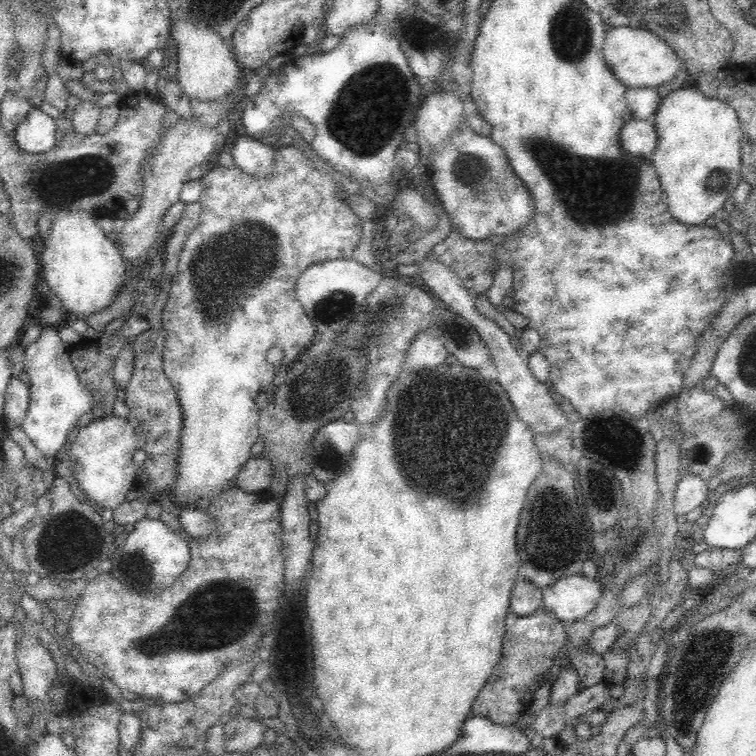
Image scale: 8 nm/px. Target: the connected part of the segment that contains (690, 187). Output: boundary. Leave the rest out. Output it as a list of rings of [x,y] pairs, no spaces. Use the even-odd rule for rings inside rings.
[[[680,88],[663,98],[654,118],[658,140],[648,158],[658,173],[661,189],[667,195],[668,210],[672,218],[681,224],[704,224],[716,212],[725,208],[725,203],[742,180],[741,146],[744,133],[737,113],[730,105],[716,97],[706,97],[696,88]]]

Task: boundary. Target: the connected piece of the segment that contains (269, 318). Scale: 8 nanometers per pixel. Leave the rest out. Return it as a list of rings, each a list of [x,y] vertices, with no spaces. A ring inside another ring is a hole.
[[[286,146],[275,152],[275,171],[272,176],[252,176],[240,170],[236,166],[225,168],[216,166],[216,168],[208,169],[203,174],[202,192],[199,196],[201,204],[201,215],[199,224],[194,230],[188,234],[184,243],[180,260],[178,260],[178,272],[173,276],[168,300],[162,311],[161,320],[163,322],[164,352],[163,352],[163,372],[170,380],[173,389],[176,391],[180,406],[182,407],[182,430],[179,442],[177,477],[173,484],[171,492],[174,493],[174,502],[178,506],[203,505],[205,502],[218,495],[219,492],[226,489],[230,481],[237,478],[240,470],[248,462],[252,456],[252,446],[258,441],[259,432],[259,416],[260,410],[256,407],[256,398],[258,392],[268,386],[276,372],[287,370],[292,366],[294,360],[302,352],[306,352],[306,348],[311,350],[317,344],[320,338],[311,318],[308,318],[300,306],[300,302],[296,300],[296,292],[294,292],[294,282],[298,280],[298,276],[316,262],[326,262],[334,259],[350,259],[352,252],[361,240],[362,223],[359,217],[348,208],[345,200],[340,200],[336,195],[338,190],[338,176],[333,174],[329,169],[320,165],[317,160],[310,160],[302,150],[294,148],[294,146]],[[272,346],[280,346],[284,352],[284,360],[280,364],[268,362],[268,352]]]

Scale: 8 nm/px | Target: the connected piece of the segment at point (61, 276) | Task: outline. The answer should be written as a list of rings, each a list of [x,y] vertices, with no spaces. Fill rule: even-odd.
[[[62,210],[54,214],[53,219],[52,229],[44,235],[44,250],[39,250],[41,275],[50,291],[58,296],[68,317],[86,321],[114,302],[132,265],[121,255],[117,243],[96,226],[97,220],[93,216]]]

